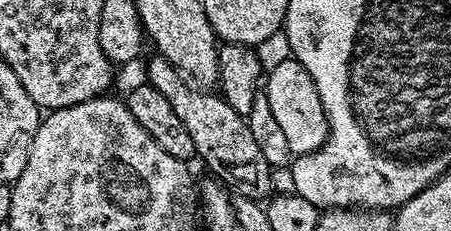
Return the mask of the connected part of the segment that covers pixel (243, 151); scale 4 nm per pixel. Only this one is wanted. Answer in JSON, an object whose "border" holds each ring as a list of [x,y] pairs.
{"border":[[[153,56],[148,62],[147,85],[158,88],[166,100],[174,107],[174,112],[186,124],[194,140],[196,158],[209,166],[217,179],[223,180],[237,195],[264,200],[273,193],[272,166],[266,162],[257,141],[251,135],[249,119],[234,112],[230,104],[219,93],[208,88],[197,88],[170,60]]]}

